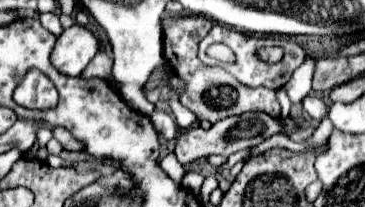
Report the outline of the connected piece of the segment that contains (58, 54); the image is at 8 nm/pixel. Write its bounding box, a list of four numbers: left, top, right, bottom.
[52,24,98,76]

